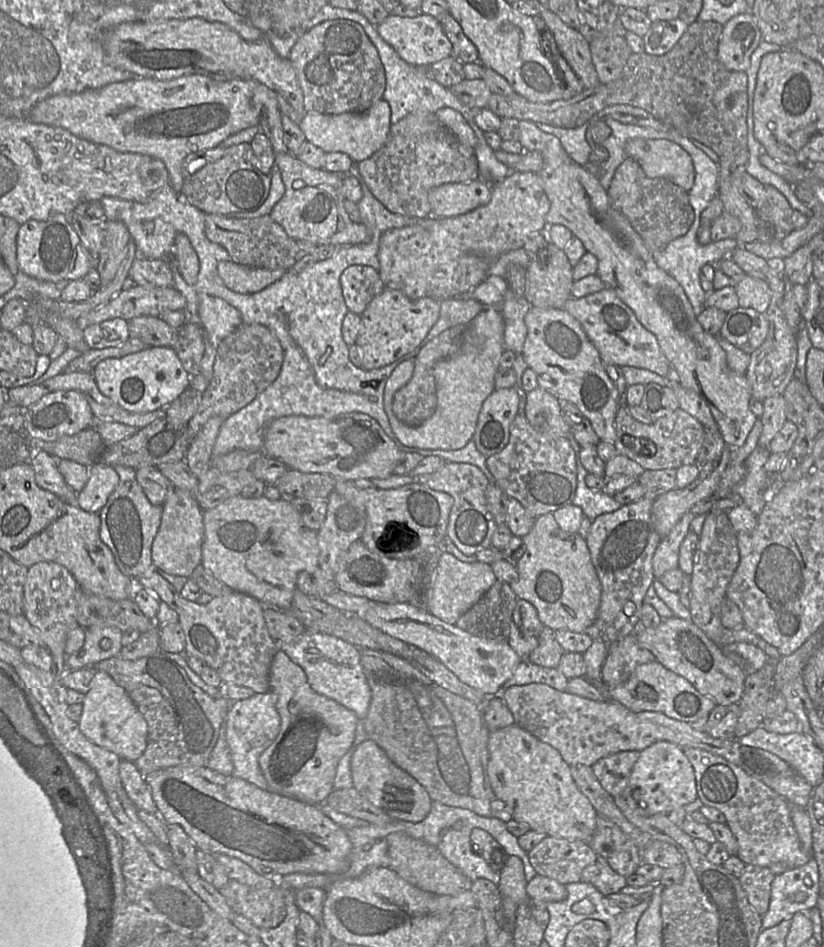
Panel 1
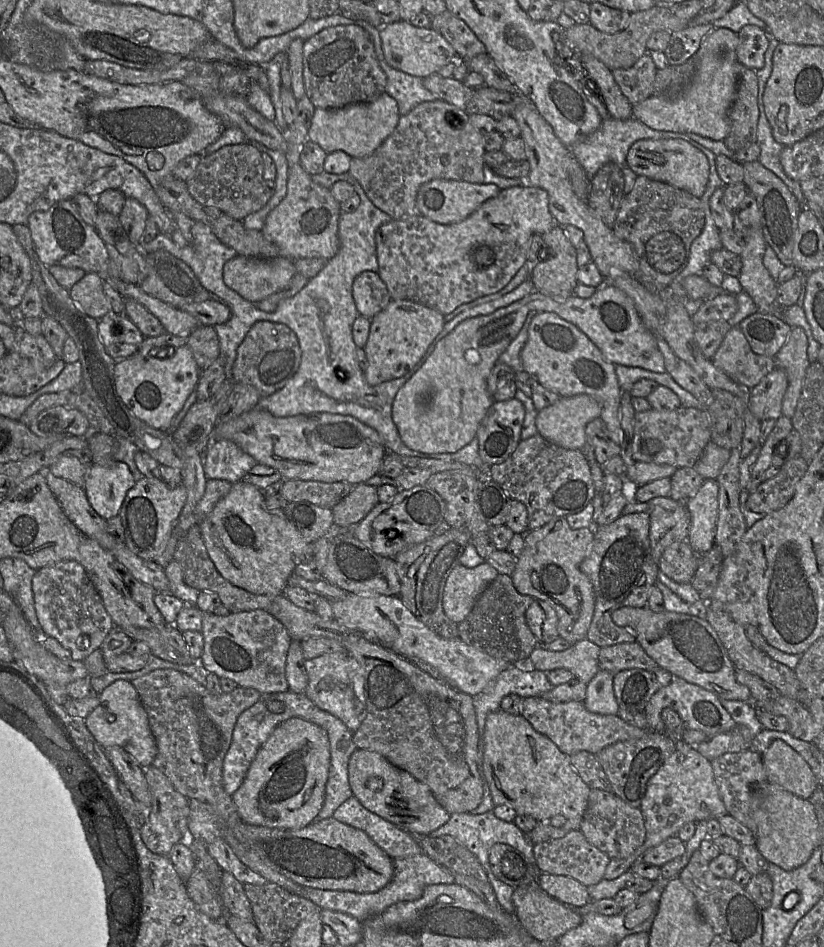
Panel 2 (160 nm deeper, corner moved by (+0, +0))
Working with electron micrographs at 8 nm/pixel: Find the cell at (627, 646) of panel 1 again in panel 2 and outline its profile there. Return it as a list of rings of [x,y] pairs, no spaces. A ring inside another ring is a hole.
[[[658,667],[654,671],[623,670],[613,675],[613,691],[619,708],[643,713],[654,693],[667,686],[672,674]]]

